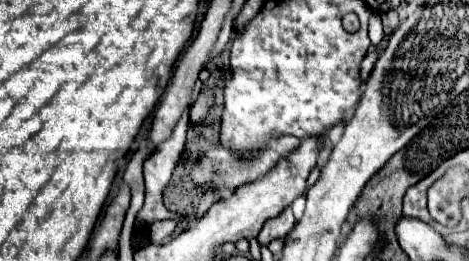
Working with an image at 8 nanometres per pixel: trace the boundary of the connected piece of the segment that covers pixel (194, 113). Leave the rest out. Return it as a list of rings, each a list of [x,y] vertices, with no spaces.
[[[202,90],[190,108],[190,124],[202,124],[212,106],[214,106],[214,92]]]

